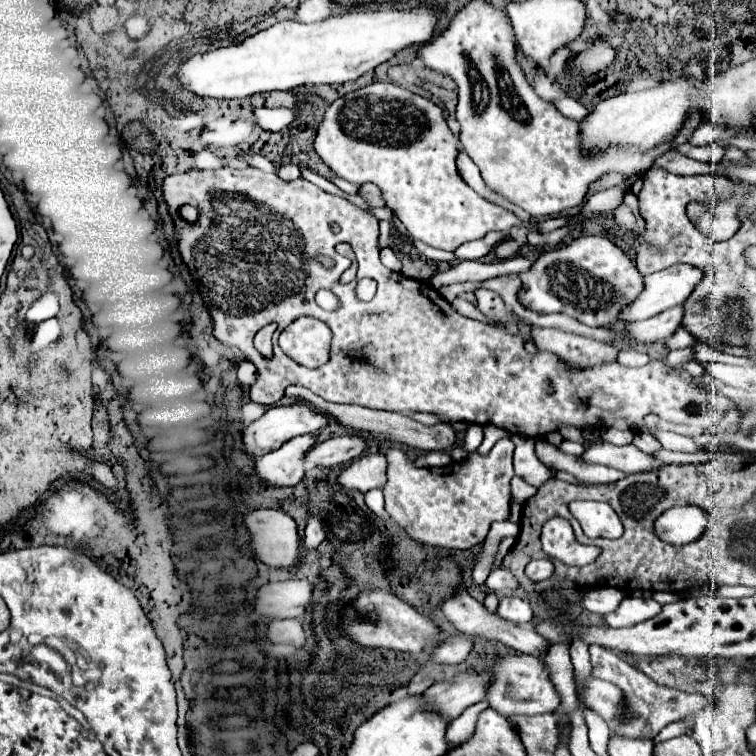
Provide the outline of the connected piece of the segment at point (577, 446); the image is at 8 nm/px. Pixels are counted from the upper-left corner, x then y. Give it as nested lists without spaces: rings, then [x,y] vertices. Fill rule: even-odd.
[[[563,439],[557,445],[557,449],[563,451],[563,453],[571,453],[571,455],[583,455],[585,453],[585,445],[583,443],[573,443],[573,441],[567,441],[567,439]]]

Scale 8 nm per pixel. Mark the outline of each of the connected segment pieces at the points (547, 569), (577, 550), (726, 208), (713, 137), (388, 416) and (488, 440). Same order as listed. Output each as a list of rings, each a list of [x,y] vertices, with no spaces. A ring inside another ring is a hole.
[[[539,559],[539,561],[531,561],[525,569],[527,577],[531,581],[543,581],[547,577],[553,575],[553,563],[549,559]]]
[[[553,517],[543,525],[540,540],[542,549],[551,559],[557,559],[569,567],[587,565],[599,555],[599,547],[579,543],[569,521],[561,517]]]
[[[743,183],[737,193],[721,203],[719,207],[715,207],[711,213],[700,202],[691,202],[689,204],[689,215],[695,219],[697,227],[711,237],[713,241],[727,241],[729,237],[735,235],[735,231],[739,229],[739,219],[737,219],[737,205],[741,199],[747,197],[747,185]]]
[[[701,123],[693,137],[689,137],[689,143],[691,145],[697,145],[697,147],[703,147],[707,143],[713,143],[713,141],[727,141],[735,137],[735,131],[729,131],[729,129],[721,129],[721,127],[715,127],[711,123]]]
[[[287,387],[285,391],[287,397],[297,397],[303,401],[309,401],[311,405],[315,405],[317,409],[321,409],[323,413],[331,413],[333,417],[339,419],[339,423],[353,427],[355,431],[375,437],[375,439],[387,439],[387,441],[395,441],[395,443],[403,443],[421,451],[447,451],[453,447],[457,433],[449,427],[449,425],[435,425],[435,427],[427,427],[421,425],[409,417],[405,417],[403,413],[391,413],[391,411],[375,411],[375,409],[367,409],[361,405],[337,405],[337,403],[327,403],[321,397],[313,395],[311,391],[303,389],[303,387]]]
[[[485,425],[483,427],[485,429],[485,439],[483,439],[483,443],[481,443],[481,447],[477,449],[479,453],[487,453],[487,451],[491,451],[491,447],[499,441],[499,439],[503,439],[503,437],[511,437],[505,429],[499,429],[499,427],[493,427],[493,425]]]

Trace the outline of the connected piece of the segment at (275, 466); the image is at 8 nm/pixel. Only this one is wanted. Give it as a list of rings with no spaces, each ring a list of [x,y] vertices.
[[[301,435],[287,441],[277,451],[271,451],[259,459],[255,459],[255,471],[259,479],[277,487],[297,485],[305,475],[303,457],[307,449],[313,449],[317,439],[313,435]]]

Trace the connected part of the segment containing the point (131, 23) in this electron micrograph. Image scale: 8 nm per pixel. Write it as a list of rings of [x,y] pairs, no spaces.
[[[133,15],[125,21],[125,29],[131,39],[141,39],[143,35],[149,33],[149,19],[143,15]]]

